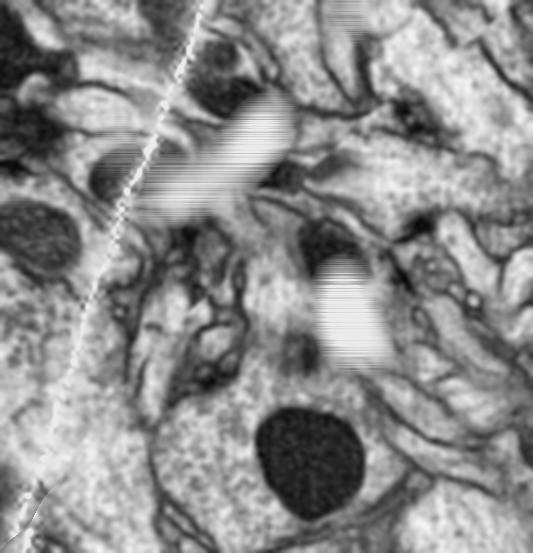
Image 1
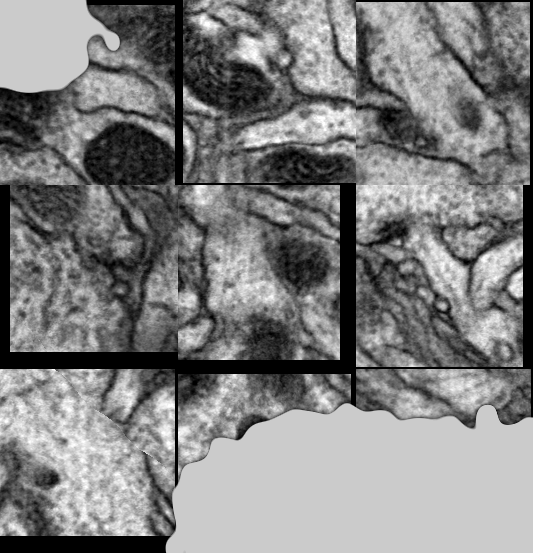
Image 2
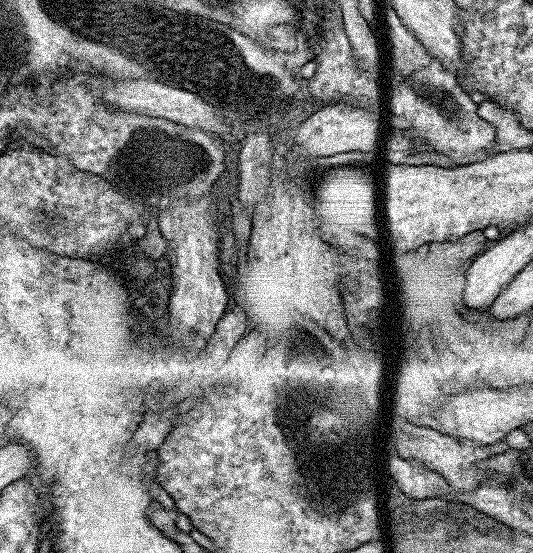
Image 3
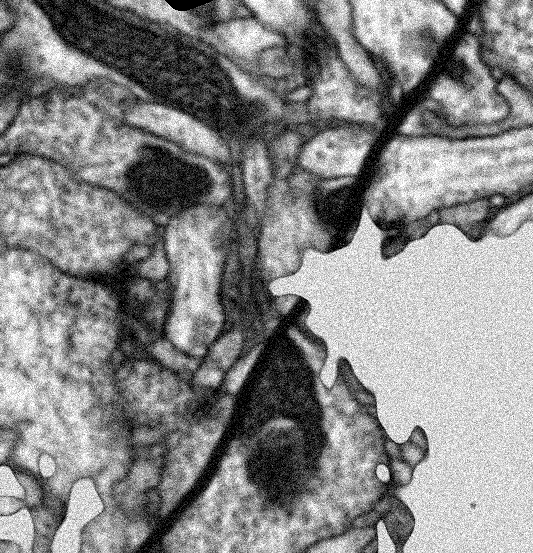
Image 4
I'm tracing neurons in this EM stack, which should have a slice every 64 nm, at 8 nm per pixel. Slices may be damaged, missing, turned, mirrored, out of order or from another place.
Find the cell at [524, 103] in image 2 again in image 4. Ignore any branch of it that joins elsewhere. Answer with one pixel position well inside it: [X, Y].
[524, 114]

